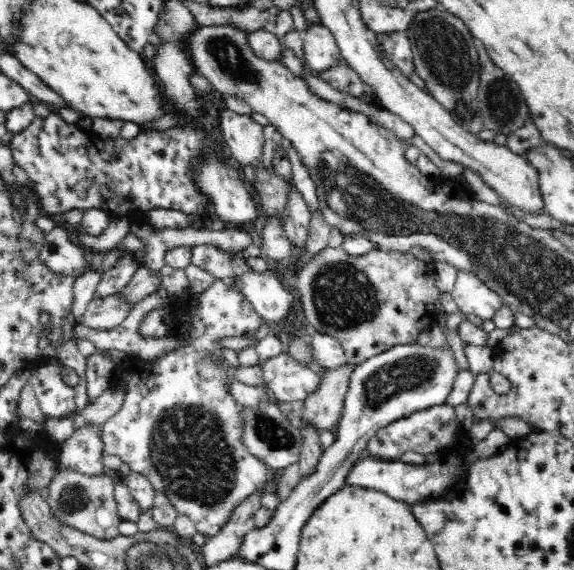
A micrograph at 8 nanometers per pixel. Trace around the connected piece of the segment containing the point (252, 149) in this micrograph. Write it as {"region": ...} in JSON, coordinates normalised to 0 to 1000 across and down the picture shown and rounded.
{"region":[[[392,191],[382,207],[382,225],[415,291],[441,289],[456,281],[458,221],[436,202]]]}

